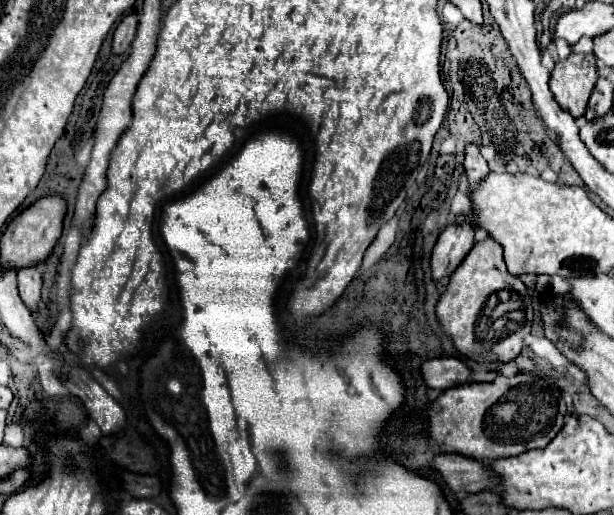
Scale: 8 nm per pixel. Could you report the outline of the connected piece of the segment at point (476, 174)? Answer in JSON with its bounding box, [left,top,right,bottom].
[464,145,488,183]

